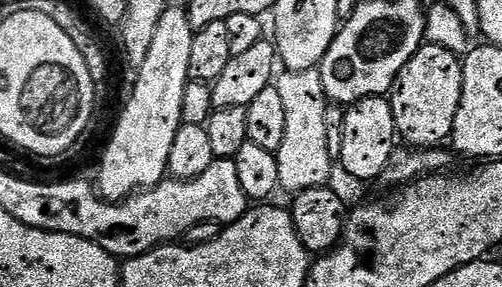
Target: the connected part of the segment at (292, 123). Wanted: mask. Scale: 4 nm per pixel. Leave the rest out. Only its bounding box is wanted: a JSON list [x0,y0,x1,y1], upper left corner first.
[276,68,336,194]

